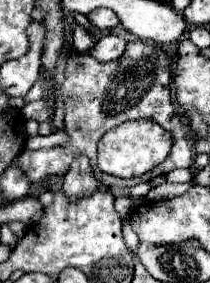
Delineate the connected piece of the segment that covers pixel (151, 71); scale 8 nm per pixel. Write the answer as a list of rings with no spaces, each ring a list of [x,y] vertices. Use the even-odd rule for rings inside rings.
[[[130,42],[128,48],[126,48],[126,54],[118,60],[118,62],[110,62],[110,64],[100,64],[96,58],[92,58],[90,54],[86,52],[76,52],[76,54],[70,54],[68,60],[66,60],[66,68],[64,68],[64,84],[62,84],[62,96],[66,98],[64,100],[64,124],[66,124],[66,134],[68,134],[68,140],[64,146],[56,146],[56,148],[48,148],[48,150],[22,150],[22,154],[16,158],[18,166],[22,166],[22,172],[26,174],[26,178],[30,182],[42,182],[46,176],[64,176],[68,172],[68,166],[70,166],[70,160],[76,156],[76,154],[86,154],[96,170],[96,178],[106,184],[106,186],[134,186],[138,182],[148,182],[150,178],[154,176],[166,176],[170,170],[174,168],[192,168],[194,164],[194,154],[192,154],[192,144],[186,140],[184,136],[184,124],[182,124],[182,116],[176,112],[174,104],[172,104],[172,98],[170,98],[170,66],[168,66],[168,58],[166,54],[156,48],[156,46],[148,46],[144,42]],[[130,118],[152,118],[156,120],[158,124],[162,124],[162,128],[166,128],[168,132],[172,132],[174,136],[174,146],[172,146],[172,152],[170,156],[160,164],[156,166],[154,170],[146,172],[144,176],[140,178],[132,178],[132,180],[120,180],[120,178],[108,178],[106,174],[100,174],[98,168],[96,168],[96,144],[98,140],[104,136],[104,132],[108,132],[110,128],[130,120]]]

